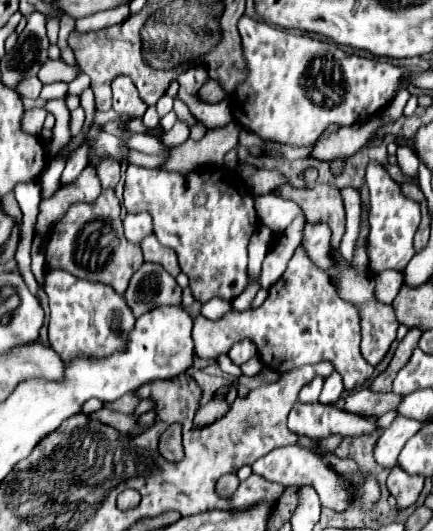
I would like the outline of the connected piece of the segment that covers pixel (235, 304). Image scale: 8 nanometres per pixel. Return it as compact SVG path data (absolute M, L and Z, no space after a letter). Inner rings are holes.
M250 283L248 289L246 289L240 297L236 297L236 299L232 301L232 308L250 308L250 303L252 303L252 299L254 299L254 295L256 295L258 289L260 289L260 287L258 287L256 283Z

